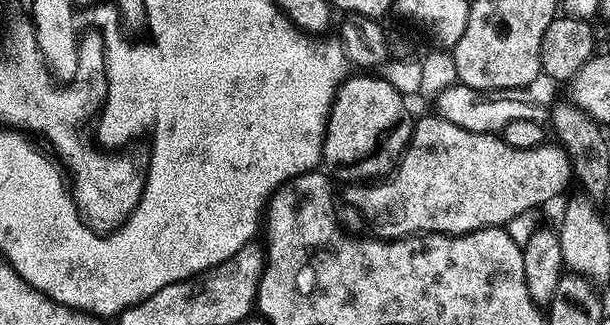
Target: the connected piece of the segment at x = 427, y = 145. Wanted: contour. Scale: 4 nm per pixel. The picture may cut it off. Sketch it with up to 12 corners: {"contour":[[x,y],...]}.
{"contour":[[430,115],[397,168],[345,197],[381,239],[505,227],[574,180]]}

